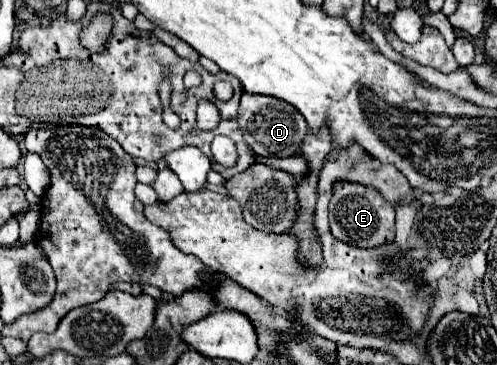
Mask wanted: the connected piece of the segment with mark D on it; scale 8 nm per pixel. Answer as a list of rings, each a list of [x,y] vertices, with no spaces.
[[[241,95],[239,105],[239,127],[243,131],[249,147],[261,157],[291,157],[301,153],[303,137],[307,135],[307,123],[303,115],[281,99],[265,97],[265,95]]]

